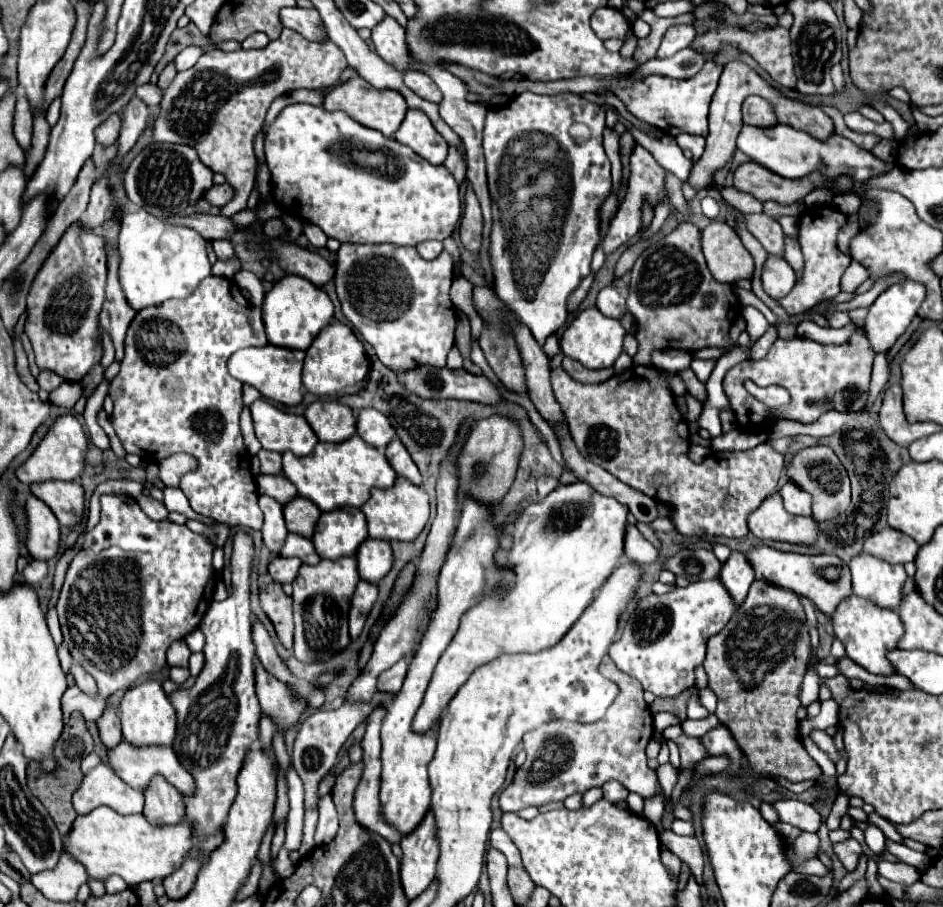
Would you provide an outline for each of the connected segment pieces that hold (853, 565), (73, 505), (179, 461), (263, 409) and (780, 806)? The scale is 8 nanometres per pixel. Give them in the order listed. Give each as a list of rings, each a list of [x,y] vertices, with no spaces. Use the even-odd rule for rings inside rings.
[[[868,553],[852,557],[848,563],[852,573],[852,593],[868,597],[880,607],[896,609],[902,599],[902,585],[906,581],[904,565],[890,565]]]
[[[42,481],[30,491],[52,509],[60,525],[76,527],[84,521],[84,491],[78,481]]]
[[[178,453],[178,455],[172,455],[172,457],[166,457],[164,461],[158,463],[158,477],[160,481],[166,485],[166,487],[178,487],[180,483],[180,477],[188,471],[192,471],[196,467],[196,459],[192,459],[190,455],[184,455],[184,453]]]
[[[256,399],[250,405],[250,413],[256,437],[268,451],[292,451],[294,455],[304,457],[310,455],[318,443],[316,433],[304,417],[284,413],[264,399]]]
[[[776,801],[774,809],[780,815],[782,823],[790,823],[794,827],[798,827],[800,831],[810,831],[810,833],[818,833],[820,829],[820,813],[802,801]]]

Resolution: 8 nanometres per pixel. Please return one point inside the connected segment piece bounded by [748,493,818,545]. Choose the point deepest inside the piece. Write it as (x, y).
(770, 521)

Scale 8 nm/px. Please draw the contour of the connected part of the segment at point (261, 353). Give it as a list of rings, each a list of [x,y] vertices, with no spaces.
[[[272,344],[260,349],[256,347],[240,349],[228,359],[228,371],[232,377],[256,387],[262,393],[262,397],[282,405],[298,405],[302,401],[302,365],[304,365],[304,351]]]

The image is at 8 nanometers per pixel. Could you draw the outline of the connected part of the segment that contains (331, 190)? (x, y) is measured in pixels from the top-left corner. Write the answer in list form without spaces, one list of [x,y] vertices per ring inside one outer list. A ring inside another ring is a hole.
[[[308,103],[288,105],[268,127],[264,155],[272,175],[272,201],[284,213],[302,223],[318,225],[326,237],[334,237],[340,243],[394,243],[400,247],[416,247],[430,239],[444,241],[444,237],[456,231],[462,215],[460,187],[444,165],[428,163],[410,147],[386,139],[380,131],[356,123],[342,111],[330,113],[324,107]],[[338,143],[342,143],[340,149],[336,147]]]

